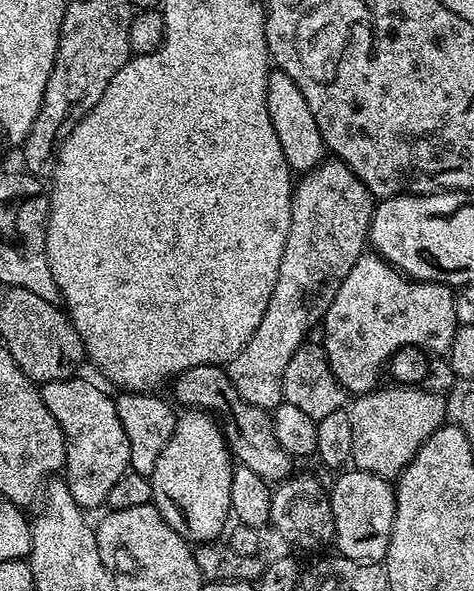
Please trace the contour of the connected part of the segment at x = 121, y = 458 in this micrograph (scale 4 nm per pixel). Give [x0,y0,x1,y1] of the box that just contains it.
[40,377,130,511]

